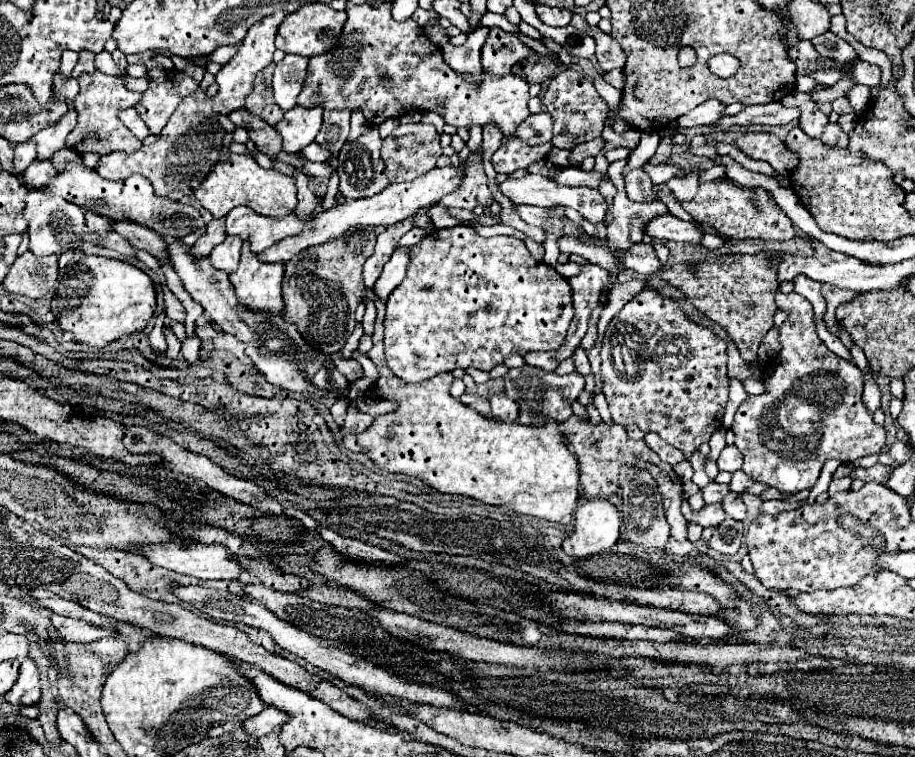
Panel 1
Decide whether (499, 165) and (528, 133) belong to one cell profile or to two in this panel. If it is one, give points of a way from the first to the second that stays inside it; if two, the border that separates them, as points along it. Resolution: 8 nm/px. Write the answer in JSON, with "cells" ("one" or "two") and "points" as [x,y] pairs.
{"cells":"two","points":[[502,146],[508,144],[510,140],[519,140],[522,141],[522,144],[530,146],[544,145],[545,143],[548,143],[551,140]]}

